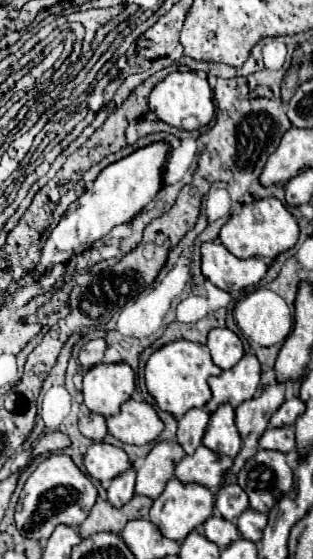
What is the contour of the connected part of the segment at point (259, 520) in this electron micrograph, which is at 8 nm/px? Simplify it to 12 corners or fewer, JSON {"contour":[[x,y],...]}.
{"contour":[[247,508],[237,518],[243,538],[259,542],[267,514]]}

